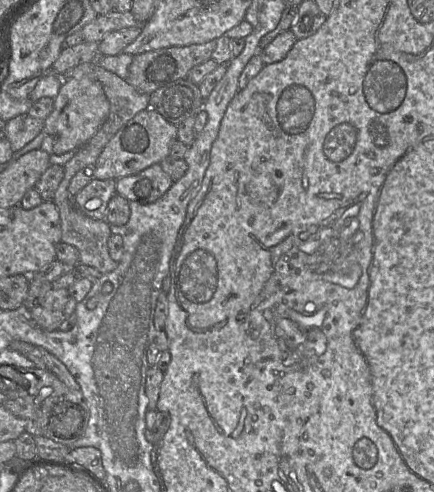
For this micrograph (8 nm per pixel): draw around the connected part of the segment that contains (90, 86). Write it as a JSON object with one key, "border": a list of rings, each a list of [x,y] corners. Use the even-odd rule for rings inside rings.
{"border":[[[89,77],[62,78],[63,84],[54,98],[54,108],[44,120],[43,131],[55,138],[53,153],[57,155],[77,150],[86,144],[108,118],[110,103],[103,87],[96,79]]]}

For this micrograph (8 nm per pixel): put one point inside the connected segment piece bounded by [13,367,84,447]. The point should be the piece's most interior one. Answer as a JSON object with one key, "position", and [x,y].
{"position":[47,390]}

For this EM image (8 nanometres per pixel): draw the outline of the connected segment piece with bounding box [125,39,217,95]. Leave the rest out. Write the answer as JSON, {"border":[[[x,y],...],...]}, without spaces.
{"border":[[[215,39],[201,44],[161,48],[134,55],[129,67],[128,77],[125,81],[132,85],[138,92],[150,95],[169,82],[186,79],[190,69],[211,59],[216,44],[217,41]]]}

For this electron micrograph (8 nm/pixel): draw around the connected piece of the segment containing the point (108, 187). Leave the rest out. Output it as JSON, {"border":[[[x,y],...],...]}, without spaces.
{"border":[[[92,179],[73,199],[77,208],[88,217],[105,220],[108,202],[115,194],[115,179]]]}

